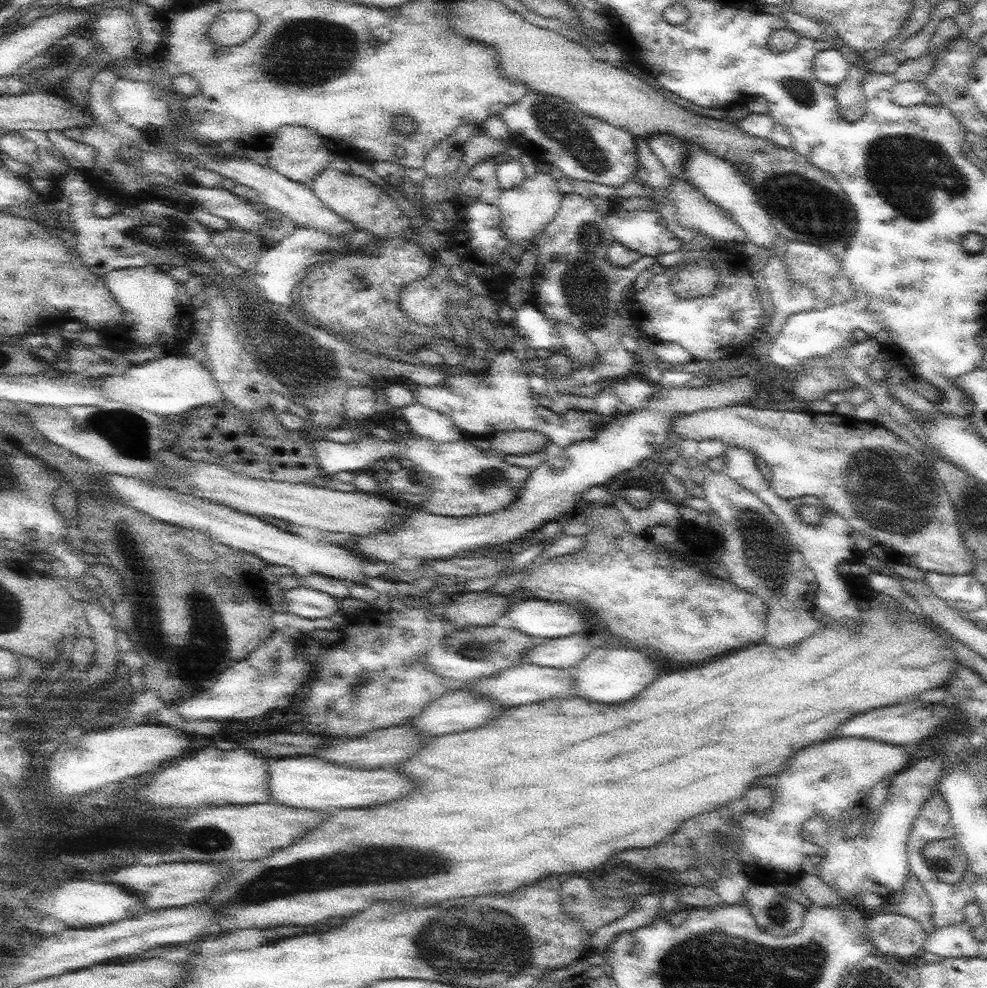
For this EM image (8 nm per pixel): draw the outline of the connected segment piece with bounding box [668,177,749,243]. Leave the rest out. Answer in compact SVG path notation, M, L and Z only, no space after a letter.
M673 177L668 190L668 195L675 202L675 215L684 228L699 228L722 243L749 240L741 224L729 212L702 195L700 189Z

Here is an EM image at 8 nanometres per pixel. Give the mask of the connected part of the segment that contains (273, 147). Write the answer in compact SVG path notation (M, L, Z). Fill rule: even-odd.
M284 126L278 130L272 144L265 149L269 165L287 176L294 182L309 185L314 184L314 179L328 166L332 160L333 151L322 143L322 137L310 127Z

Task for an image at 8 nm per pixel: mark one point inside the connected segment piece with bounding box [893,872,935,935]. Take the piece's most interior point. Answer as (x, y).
(916, 903)

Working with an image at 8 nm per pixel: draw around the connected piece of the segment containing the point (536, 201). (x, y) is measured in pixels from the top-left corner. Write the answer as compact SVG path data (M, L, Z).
M541 166L534 177L527 178L516 189L503 190L499 200L501 210L501 227L509 244L527 246L538 236L539 232L551 221L559 211L564 192L560 190L557 180L547 168Z

